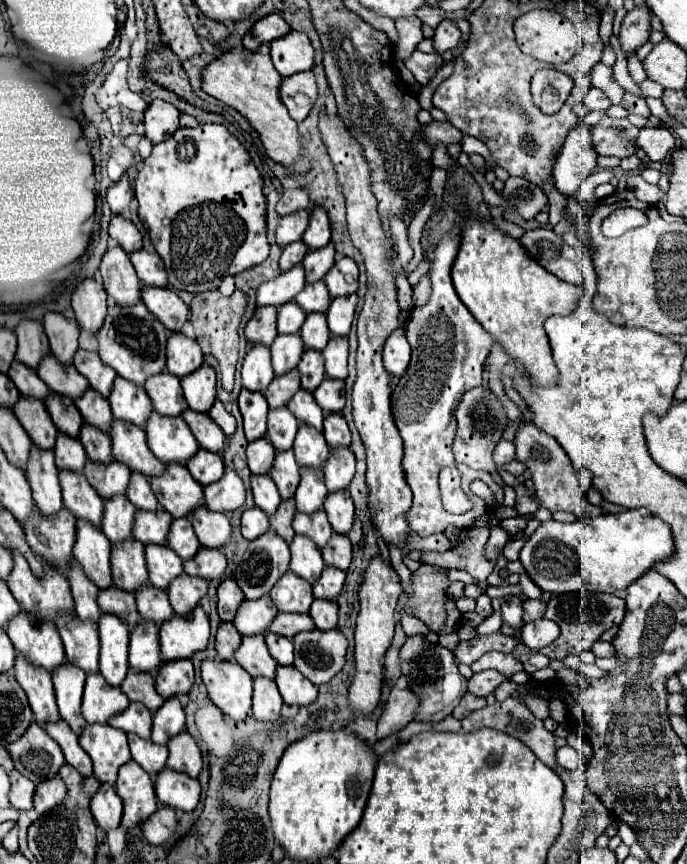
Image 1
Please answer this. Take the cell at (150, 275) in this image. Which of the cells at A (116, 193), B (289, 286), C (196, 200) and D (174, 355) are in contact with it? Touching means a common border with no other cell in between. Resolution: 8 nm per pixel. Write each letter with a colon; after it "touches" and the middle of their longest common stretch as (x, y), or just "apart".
A: apart
B: apart
C: touches (164, 267)
D: apart

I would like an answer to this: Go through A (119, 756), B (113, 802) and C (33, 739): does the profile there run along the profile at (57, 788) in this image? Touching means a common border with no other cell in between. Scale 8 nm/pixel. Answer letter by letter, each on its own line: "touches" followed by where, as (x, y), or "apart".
A: apart
B: apart
C: touches (47, 779)

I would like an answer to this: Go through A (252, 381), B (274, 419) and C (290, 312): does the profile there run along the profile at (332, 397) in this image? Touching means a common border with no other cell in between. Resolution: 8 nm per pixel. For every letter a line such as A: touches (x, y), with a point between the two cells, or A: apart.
A: apart
B: apart
C: apart

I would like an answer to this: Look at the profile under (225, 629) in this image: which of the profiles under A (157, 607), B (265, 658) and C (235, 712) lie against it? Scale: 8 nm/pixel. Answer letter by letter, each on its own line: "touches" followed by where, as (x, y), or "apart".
A: apart
B: touches (237, 649)
C: touches (225, 660)

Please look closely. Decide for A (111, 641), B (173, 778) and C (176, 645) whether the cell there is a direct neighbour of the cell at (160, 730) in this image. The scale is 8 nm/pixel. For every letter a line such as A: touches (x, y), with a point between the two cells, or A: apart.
A: apart
B: apart
C: apart

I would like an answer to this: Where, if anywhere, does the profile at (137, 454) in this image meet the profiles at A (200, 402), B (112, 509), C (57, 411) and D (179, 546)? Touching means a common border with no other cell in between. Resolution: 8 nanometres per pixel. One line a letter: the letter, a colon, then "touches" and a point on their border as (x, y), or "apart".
A: apart
B: apart
C: apart
D: apart

